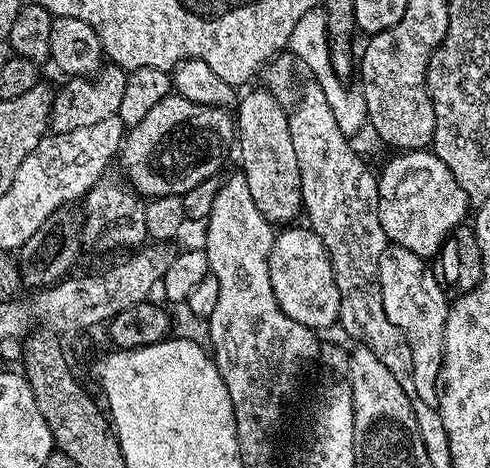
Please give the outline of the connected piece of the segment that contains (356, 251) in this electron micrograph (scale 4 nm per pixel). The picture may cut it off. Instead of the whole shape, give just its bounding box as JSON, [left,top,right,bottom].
[288,80,414,395]

